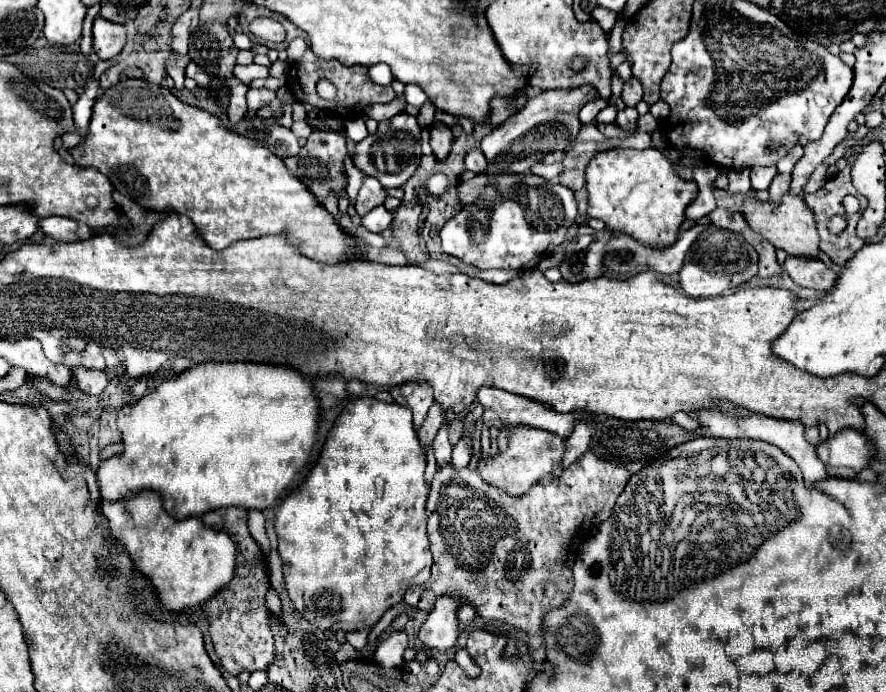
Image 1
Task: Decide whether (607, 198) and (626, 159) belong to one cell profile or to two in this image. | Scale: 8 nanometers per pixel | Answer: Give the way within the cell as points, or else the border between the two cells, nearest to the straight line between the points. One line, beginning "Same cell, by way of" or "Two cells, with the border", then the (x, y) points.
Same cell, by way of (603, 193)

